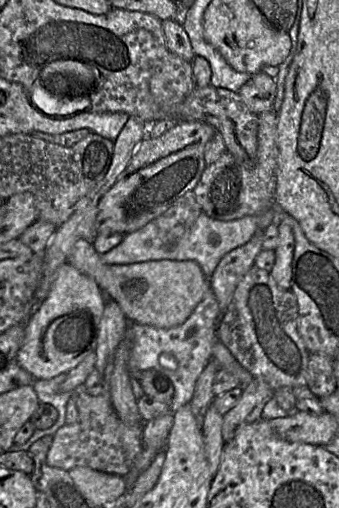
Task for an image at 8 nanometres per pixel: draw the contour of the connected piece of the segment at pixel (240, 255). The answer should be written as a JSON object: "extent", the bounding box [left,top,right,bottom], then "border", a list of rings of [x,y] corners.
{"extent":[209,235,263,314],"border":[[[260,235],[225,254],[209,277],[210,289],[216,296],[221,314],[228,308],[234,291],[254,266],[256,256],[263,250]]]}

